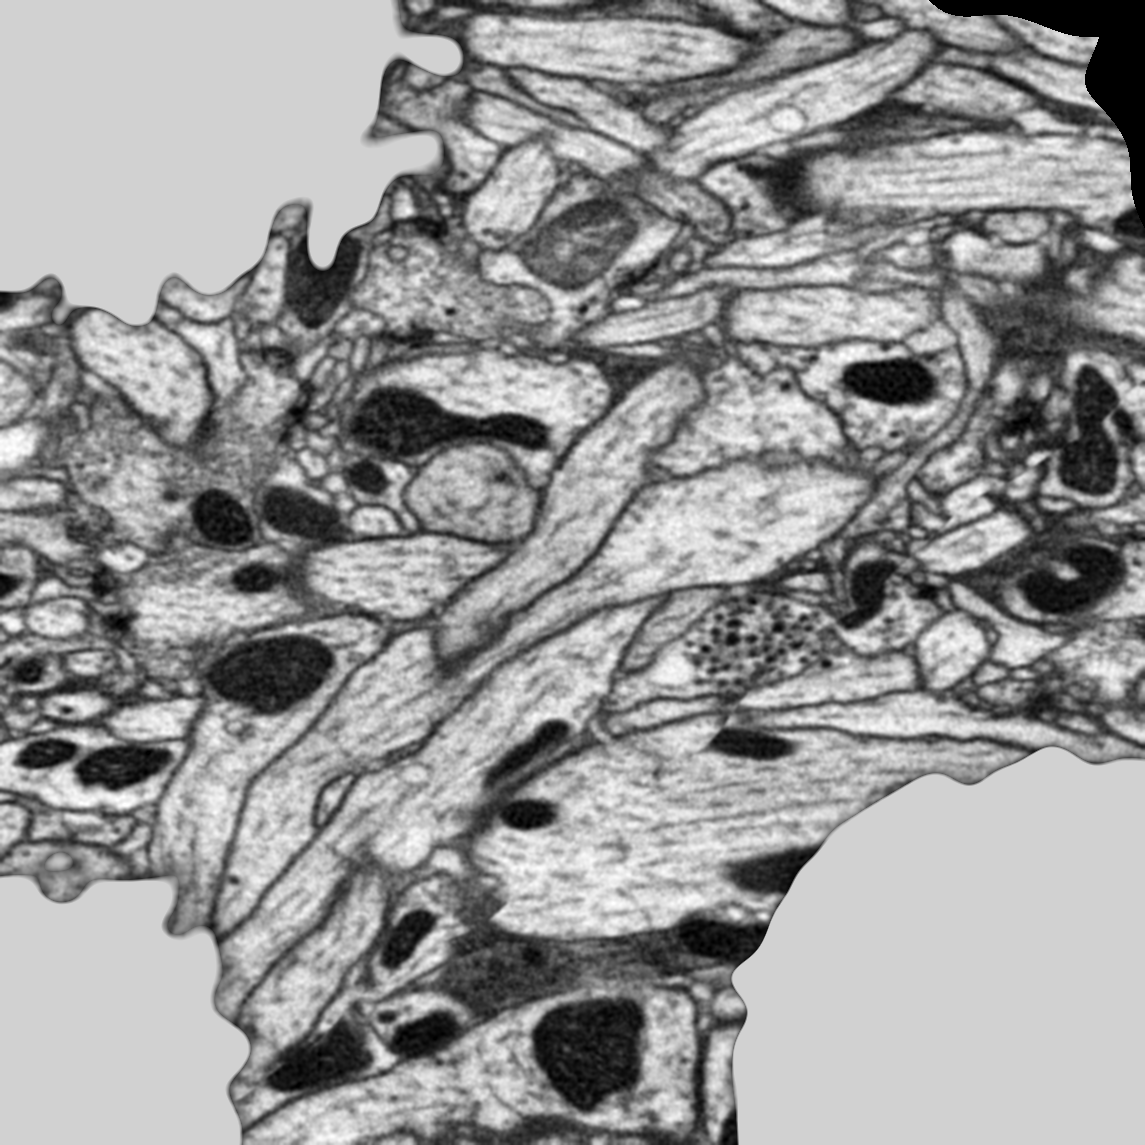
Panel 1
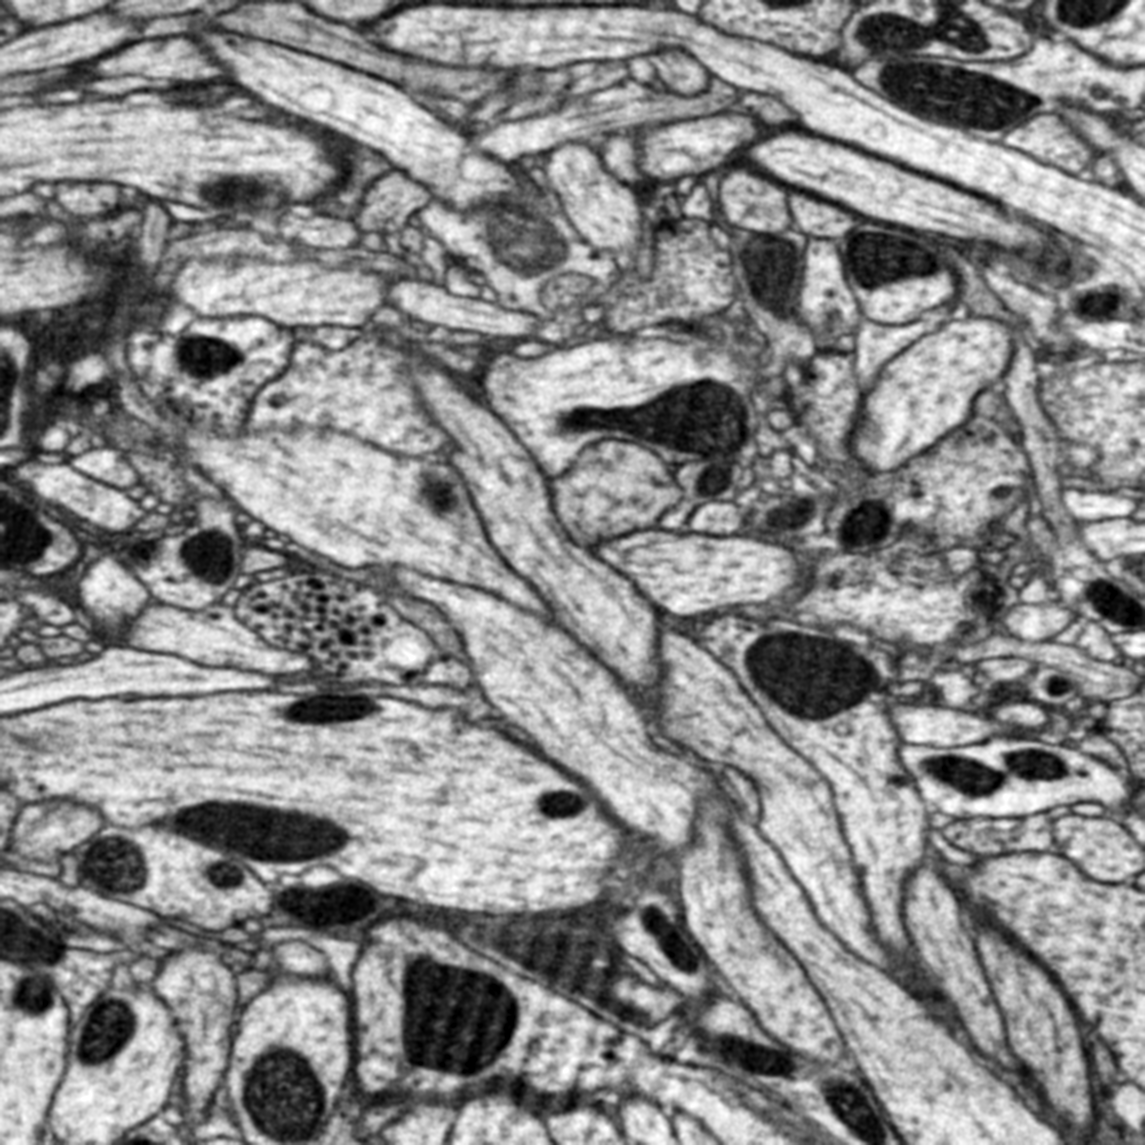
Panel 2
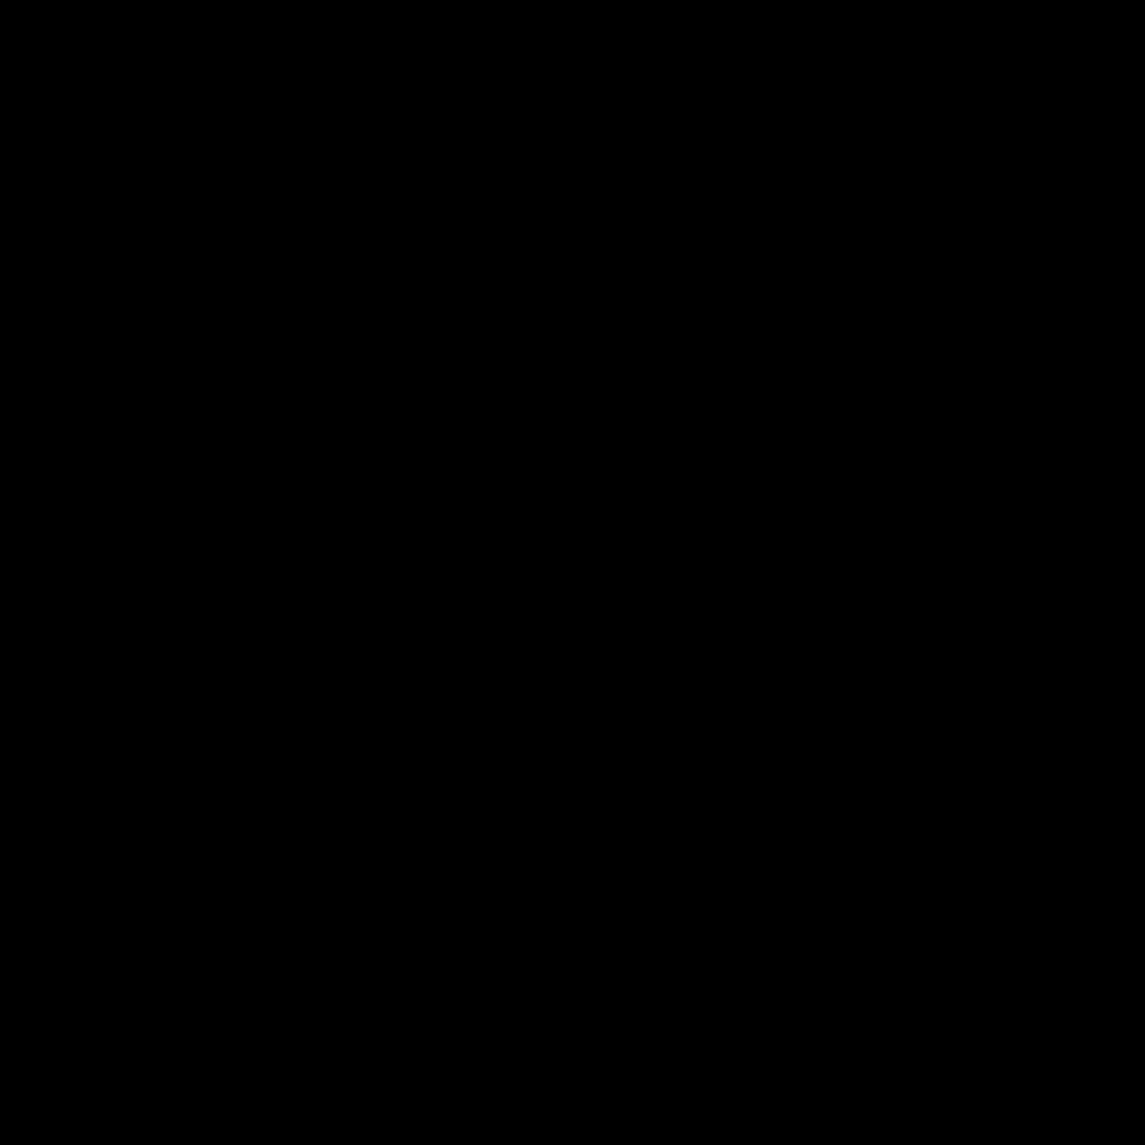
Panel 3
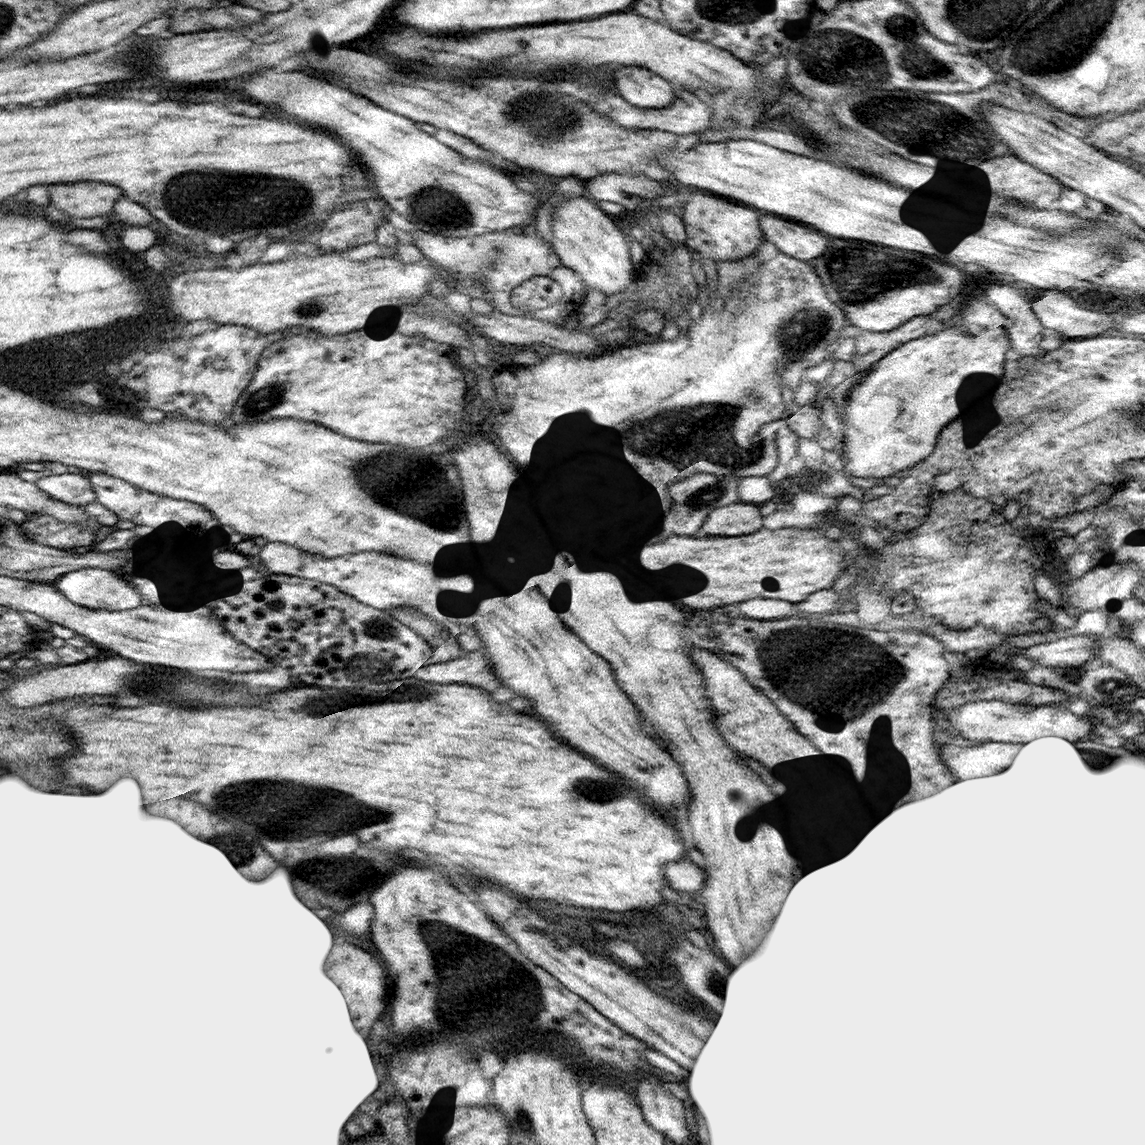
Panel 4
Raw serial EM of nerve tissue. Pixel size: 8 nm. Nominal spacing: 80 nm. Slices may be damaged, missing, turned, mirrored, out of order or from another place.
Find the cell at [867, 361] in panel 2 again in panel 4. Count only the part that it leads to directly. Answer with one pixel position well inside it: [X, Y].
[871, 346]

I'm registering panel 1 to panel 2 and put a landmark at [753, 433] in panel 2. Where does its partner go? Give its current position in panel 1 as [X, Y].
[337, 434]

